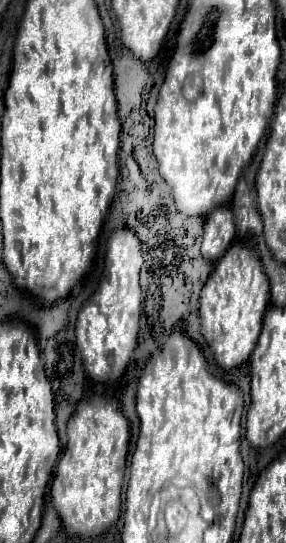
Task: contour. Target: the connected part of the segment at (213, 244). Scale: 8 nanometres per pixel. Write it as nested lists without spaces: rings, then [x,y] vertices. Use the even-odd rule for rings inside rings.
[[[218,206],[206,216],[204,224],[204,240],[202,240],[202,256],[206,260],[216,262],[222,258],[230,242],[234,240],[236,228],[234,228],[234,218],[230,208]]]

